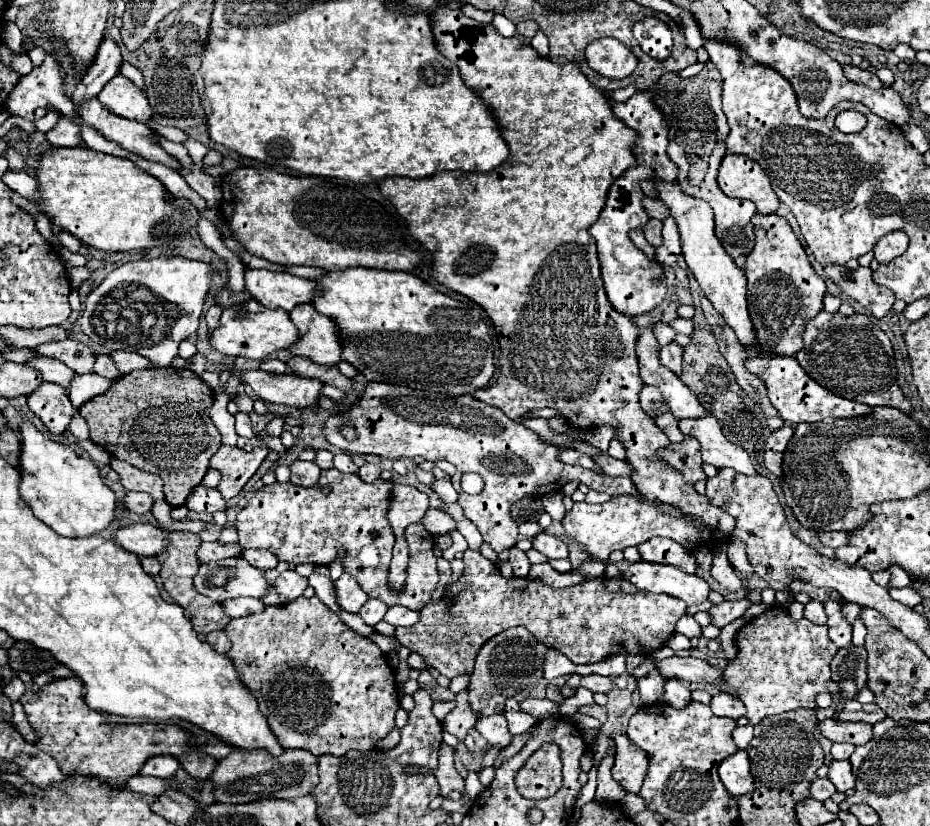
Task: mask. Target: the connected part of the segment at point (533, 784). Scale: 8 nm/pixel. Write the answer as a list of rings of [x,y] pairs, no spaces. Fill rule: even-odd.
[[[542,744],[516,774],[516,788],[530,800],[550,798],[562,786],[562,760],[558,744]]]

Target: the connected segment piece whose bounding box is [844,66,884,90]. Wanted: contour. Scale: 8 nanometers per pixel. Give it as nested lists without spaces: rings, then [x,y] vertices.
[[[844,66],[844,76],[856,84],[864,84],[868,88],[874,88],[874,90],[880,90],[884,88],[884,84],[878,80],[876,74],[868,72],[868,70],[860,70],[856,66]]]

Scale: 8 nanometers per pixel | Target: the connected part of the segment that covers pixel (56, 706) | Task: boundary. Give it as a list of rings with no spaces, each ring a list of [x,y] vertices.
[[[76,676],[54,680],[54,682],[46,684],[40,692],[26,690],[22,694],[20,702],[24,706],[28,722],[40,734],[38,748],[42,748],[46,754],[50,754],[58,762],[62,772],[66,772],[66,776],[80,774],[80,776],[90,776],[90,778],[102,778],[112,786],[124,788],[130,778],[140,774],[140,770],[148,758],[164,756],[164,754],[180,758],[182,754],[192,750],[192,742],[190,742],[192,734],[174,724],[108,724],[108,722],[104,722],[100,712],[88,708],[86,700],[84,700],[84,684]]]

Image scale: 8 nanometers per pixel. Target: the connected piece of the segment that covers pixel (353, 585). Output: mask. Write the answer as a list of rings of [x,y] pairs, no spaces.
[[[342,574],[334,584],[338,590],[340,608],[344,608],[346,612],[354,612],[354,614],[360,612],[362,604],[368,600],[368,594],[360,588],[360,584],[350,574]]]

